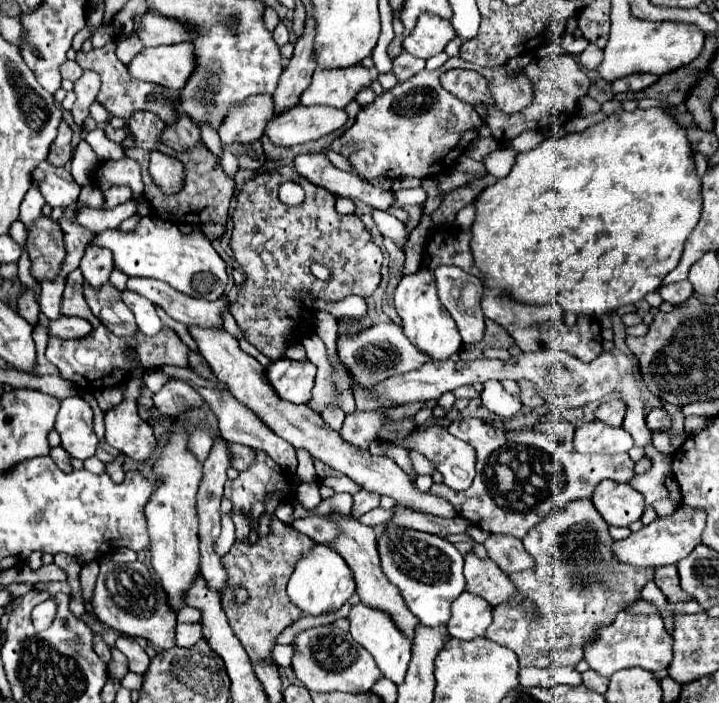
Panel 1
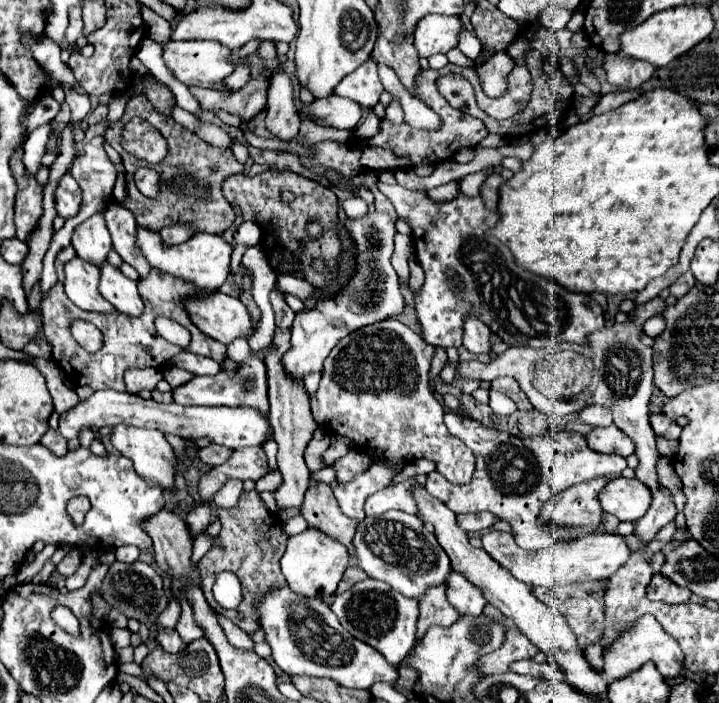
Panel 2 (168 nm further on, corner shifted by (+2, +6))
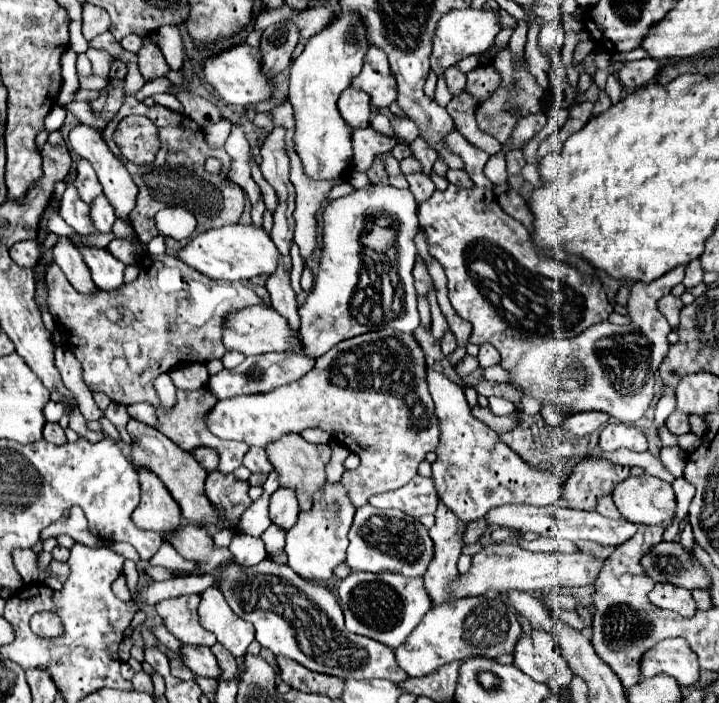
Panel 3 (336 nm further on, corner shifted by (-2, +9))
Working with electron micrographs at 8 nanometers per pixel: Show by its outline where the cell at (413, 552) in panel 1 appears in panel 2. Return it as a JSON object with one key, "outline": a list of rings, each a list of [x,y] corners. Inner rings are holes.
{"outline":[[[389,510],[381,516],[365,516],[353,536],[355,546],[355,566],[361,568],[369,578],[383,580],[391,588],[417,598],[431,584],[441,584],[451,572],[451,564],[435,534],[427,532],[423,522],[417,516]]]}

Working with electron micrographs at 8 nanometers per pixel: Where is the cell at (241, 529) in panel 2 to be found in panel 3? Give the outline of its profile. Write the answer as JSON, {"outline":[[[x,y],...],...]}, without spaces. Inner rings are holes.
{"outline":[[[213,471],[207,475],[205,495],[213,505],[219,505],[223,513],[223,529],[235,529],[241,521],[241,515],[251,507],[249,483],[237,481],[233,475],[223,475]]]}

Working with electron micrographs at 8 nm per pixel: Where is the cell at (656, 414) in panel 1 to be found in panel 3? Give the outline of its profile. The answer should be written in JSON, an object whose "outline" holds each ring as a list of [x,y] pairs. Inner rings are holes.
{"outline":[[[673,411],[667,419],[667,429],[673,433],[673,435],[683,435],[683,433],[689,433],[689,423],[687,423],[687,413],[679,413],[679,411]]]}

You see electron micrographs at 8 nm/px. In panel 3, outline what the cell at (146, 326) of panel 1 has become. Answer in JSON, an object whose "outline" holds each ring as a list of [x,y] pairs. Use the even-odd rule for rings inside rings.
{"outline":[[[79,247],[87,267],[91,269],[91,277],[101,291],[115,291],[119,289],[123,281],[123,271],[125,265],[117,261],[107,249],[97,249],[97,247]]]}

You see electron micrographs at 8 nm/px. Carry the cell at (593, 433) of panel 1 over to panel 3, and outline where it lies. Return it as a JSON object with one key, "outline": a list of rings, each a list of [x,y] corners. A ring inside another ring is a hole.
{"outline":[[[609,423],[599,435],[599,447],[603,451],[615,451],[619,447],[627,447],[631,451],[647,451],[647,439],[639,427]]]}

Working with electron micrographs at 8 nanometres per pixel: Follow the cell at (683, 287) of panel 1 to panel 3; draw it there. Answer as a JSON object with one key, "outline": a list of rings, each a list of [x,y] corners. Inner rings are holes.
{"outline":[[[695,259],[695,261],[691,261],[691,263],[687,265],[687,269],[685,269],[683,285],[685,285],[687,289],[691,289],[691,287],[695,287],[695,285],[701,283],[701,281],[703,281],[703,269],[701,269],[699,261]]]}

